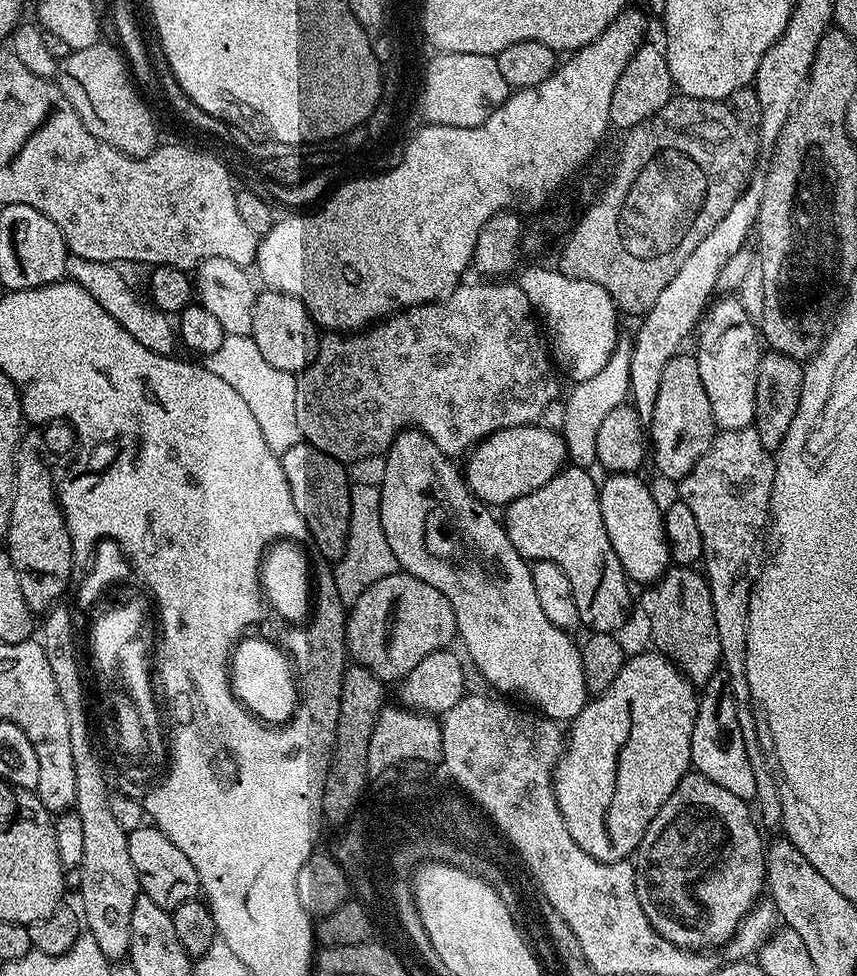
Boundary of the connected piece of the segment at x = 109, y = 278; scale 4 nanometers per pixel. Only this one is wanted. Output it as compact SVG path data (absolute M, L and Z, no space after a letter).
M69 255L66 276L67 279L73 280L75 284L82 286L82 290L86 290L93 296L98 302L98 306L102 306L102 310L106 310L106 314L110 314L110 318L117 320L126 331L134 334L134 338L138 338L138 342L142 342L142 346L146 346L146 350L160 352L163 356L173 355L174 328L169 317L152 307L151 303L145 302L143 299L140 301L132 293L131 286L124 281L124 276L118 269L116 264L103 264L94 262L90 258Z

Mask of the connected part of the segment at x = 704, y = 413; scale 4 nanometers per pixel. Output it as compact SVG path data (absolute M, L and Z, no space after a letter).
M677 354L670 358L662 373L662 382L659 383L657 402L654 403L654 412L650 423L650 460L656 463L656 468L661 477L669 482L679 482L710 450L712 439L717 434L714 414L710 410L710 398L706 398L706 386L702 386L702 374L698 374L698 362L695 355Z

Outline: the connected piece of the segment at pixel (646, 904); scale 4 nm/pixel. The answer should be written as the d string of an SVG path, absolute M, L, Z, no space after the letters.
M692 770L682 782L678 782L674 794L662 802L658 814L654 814L640 847L634 853L636 889L638 902L642 902L642 911L646 913L650 926L654 926L666 942L693 950L719 949L731 940L761 899L766 888L766 840L760 837L748 808L751 808L749 801L738 798L738 794L730 794L730 790L718 786L718 782L710 782L710 778Z

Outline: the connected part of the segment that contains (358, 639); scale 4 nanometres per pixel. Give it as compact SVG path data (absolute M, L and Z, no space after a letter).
M403 570L378 578L346 612L347 655L385 682L403 680L426 654L445 651L457 636L456 615L450 602L430 582L422 582L422 578L414 578Z

